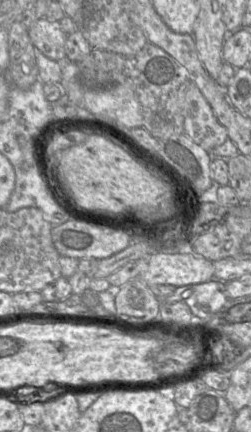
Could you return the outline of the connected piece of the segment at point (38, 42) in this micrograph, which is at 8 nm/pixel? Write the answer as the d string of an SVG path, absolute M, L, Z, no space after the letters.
M40 18L28 28L28 36L33 46L47 58L57 62L67 60L67 34L59 21Z

